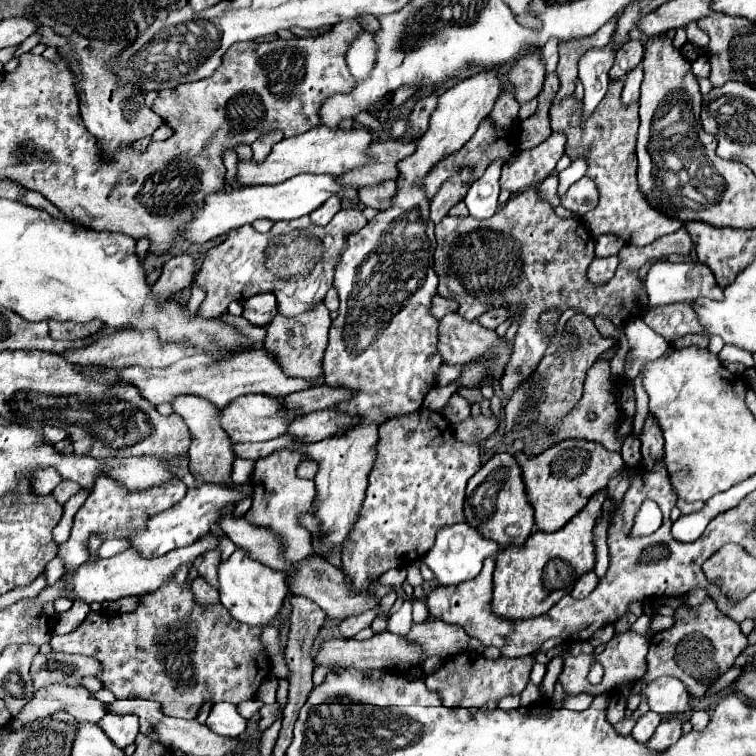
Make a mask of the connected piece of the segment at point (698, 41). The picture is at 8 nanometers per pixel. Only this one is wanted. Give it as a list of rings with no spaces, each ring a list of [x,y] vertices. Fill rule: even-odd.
[[[692,21],[692,23],[686,27],[686,31],[688,31],[688,41],[690,41],[690,43],[694,43],[694,45],[698,45],[698,47],[706,47],[706,45],[708,45],[709,37],[698,27],[696,21]]]

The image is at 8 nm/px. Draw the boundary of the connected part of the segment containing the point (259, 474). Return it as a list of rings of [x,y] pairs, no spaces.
[[[282,449],[282,451],[274,451],[264,459],[258,459],[252,475],[252,489],[254,489],[252,509],[246,513],[246,519],[250,523],[268,527],[282,537],[286,545],[284,557],[294,563],[302,561],[312,553],[312,543],[310,543],[312,535],[300,525],[300,513],[312,513],[312,499],[316,499],[314,481],[300,479],[296,475],[296,463],[300,459],[304,459],[304,453],[300,449],[296,451]]]

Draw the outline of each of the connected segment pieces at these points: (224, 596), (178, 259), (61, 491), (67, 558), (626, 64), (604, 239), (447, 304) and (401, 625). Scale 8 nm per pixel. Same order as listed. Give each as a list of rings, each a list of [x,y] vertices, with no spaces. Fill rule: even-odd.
[[[238,547],[226,561],[218,565],[218,593],[222,605],[236,621],[258,627],[272,623],[272,619],[278,615],[282,601],[288,593],[288,585],[282,571],[274,571],[268,565],[258,563],[256,559],[248,559],[248,553],[240,551]]]
[[[176,255],[170,257],[164,263],[162,275],[154,285],[154,291],[162,297],[170,297],[174,293],[178,293],[184,287],[192,285],[192,279],[196,275],[196,265],[194,265],[194,257],[192,255]]]
[[[62,481],[54,491],[52,491],[52,495],[54,495],[54,499],[58,501],[58,503],[66,503],[72,495],[76,495],[80,491],[80,485],[76,485],[76,483],[72,483],[72,481]]]
[[[100,475],[90,492],[84,507],[74,517],[74,527],[70,533],[70,539],[58,547],[58,557],[64,559],[68,573],[74,573],[74,569],[88,559],[88,537],[92,533],[98,533],[102,541],[106,539],[126,539],[134,535],[136,531],[142,531],[146,525],[146,519],[176,505],[178,499],[186,495],[184,483],[168,483],[168,487],[152,487],[143,491],[129,492],[119,481],[108,479],[106,475]]]
[[[630,39],[626,45],[622,45],[616,53],[614,67],[610,69],[610,79],[624,79],[628,71],[632,71],[644,55],[644,43],[640,39]]]
[[[598,235],[596,237],[596,257],[608,257],[608,255],[618,255],[618,251],[626,243],[618,235]]]
[[[436,295],[434,301],[432,301],[432,307],[430,307],[430,313],[432,313],[436,319],[440,319],[440,317],[444,317],[444,315],[450,313],[450,311],[458,311],[458,303],[456,303],[454,299]]]
[[[404,601],[402,609],[388,619],[386,631],[396,633],[396,635],[406,635],[410,631],[410,627],[412,627],[412,603]]]

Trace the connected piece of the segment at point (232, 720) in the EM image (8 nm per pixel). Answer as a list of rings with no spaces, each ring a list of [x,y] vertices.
[[[216,703],[210,709],[206,727],[222,737],[238,737],[246,729],[246,719],[238,713],[234,703]]]

